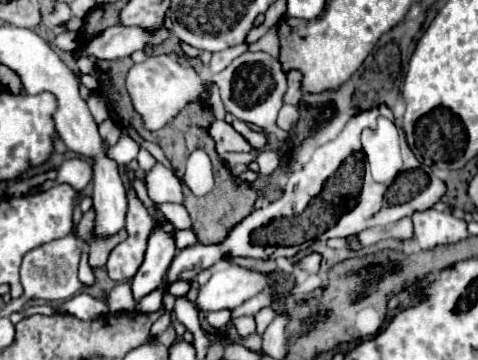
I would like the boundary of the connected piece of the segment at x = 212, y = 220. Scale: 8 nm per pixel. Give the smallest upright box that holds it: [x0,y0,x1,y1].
[183,155,259,243]

